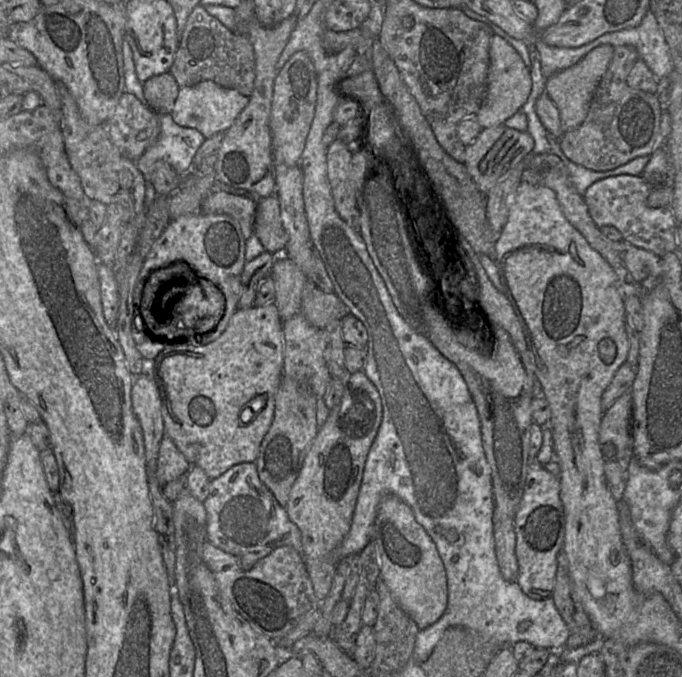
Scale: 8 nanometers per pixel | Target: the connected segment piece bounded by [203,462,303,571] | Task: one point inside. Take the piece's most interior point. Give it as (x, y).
(244, 519)

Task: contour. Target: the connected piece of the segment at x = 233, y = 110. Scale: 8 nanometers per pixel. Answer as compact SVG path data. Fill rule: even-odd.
M207 80L180 88L171 116L177 125L195 129L208 139L230 128L248 102L249 97L237 90L225 88Z

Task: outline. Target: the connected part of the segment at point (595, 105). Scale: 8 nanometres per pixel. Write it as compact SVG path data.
M631 45L615 48L585 120L559 139L561 150L572 162L593 171L610 171L638 157L650 156L655 150L659 143L662 97L628 86L627 77L638 59L637 50Z

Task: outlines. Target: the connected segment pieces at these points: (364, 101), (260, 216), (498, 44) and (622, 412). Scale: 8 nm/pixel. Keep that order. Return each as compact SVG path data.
M372 70L346 77L338 84L338 92L343 97L355 101L363 117L374 106L378 106L384 101L384 96L381 94Z
M275 193L257 203L254 235L266 252L283 255L289 237L280 219L280 204Z
M495 34L491 40L489 56L487 95L475 115L482 129L503 125L508 118L522 108L532 90L529 69L520 54L506 40Z
M631 390L621 395L609 409L607 409L602 417L599 428L599 443L602 445L610 442L616 449L615 461L620 468L626 473L629 463L633 457L633 438L631 434L631 414L632 414L632 393Z

